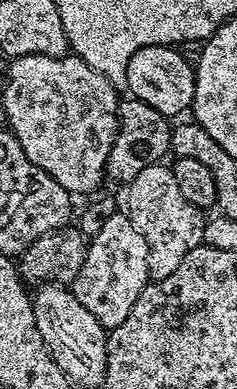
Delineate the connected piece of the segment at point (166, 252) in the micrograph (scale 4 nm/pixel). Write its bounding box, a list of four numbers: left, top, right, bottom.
[127,162,206,280]

